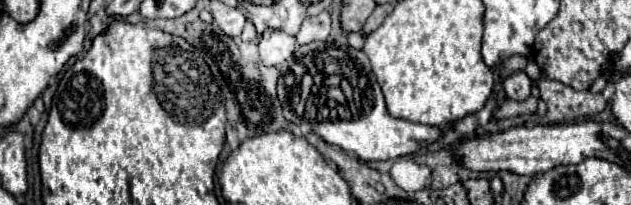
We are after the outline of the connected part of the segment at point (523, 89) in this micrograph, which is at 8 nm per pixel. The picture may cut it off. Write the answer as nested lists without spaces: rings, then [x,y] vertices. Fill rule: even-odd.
[[[523,71],[507,77],[505,83],[503,83],[507,97],[509,99],[515,99],[515,101],[525,101],[531,95],[531,85],[533,85],[531,79]]]

